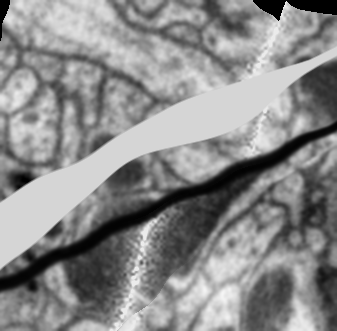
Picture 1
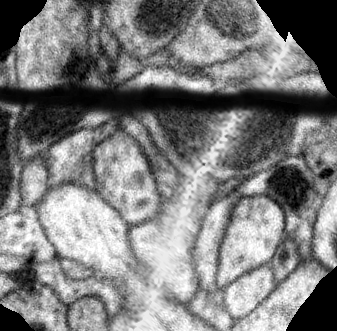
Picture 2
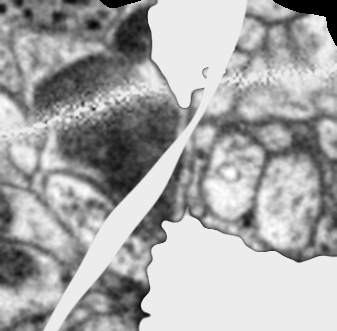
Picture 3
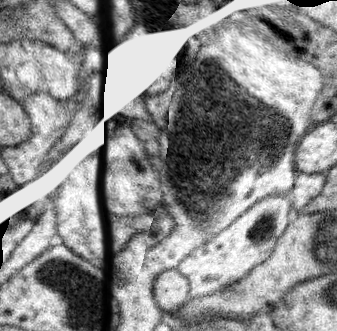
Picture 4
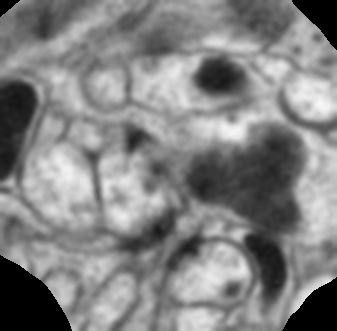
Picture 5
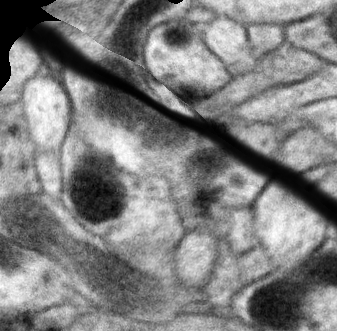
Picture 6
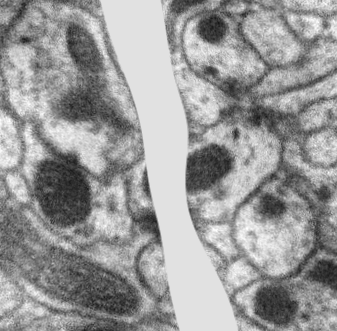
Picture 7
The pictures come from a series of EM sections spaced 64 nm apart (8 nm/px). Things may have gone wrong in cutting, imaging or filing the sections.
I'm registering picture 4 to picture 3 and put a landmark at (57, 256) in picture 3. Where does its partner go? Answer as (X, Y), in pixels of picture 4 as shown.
(279, 289)

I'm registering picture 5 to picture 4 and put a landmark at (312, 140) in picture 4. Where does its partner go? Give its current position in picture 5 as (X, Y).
(309, 115)

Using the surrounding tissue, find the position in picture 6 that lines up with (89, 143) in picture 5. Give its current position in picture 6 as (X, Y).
(247, 219)

